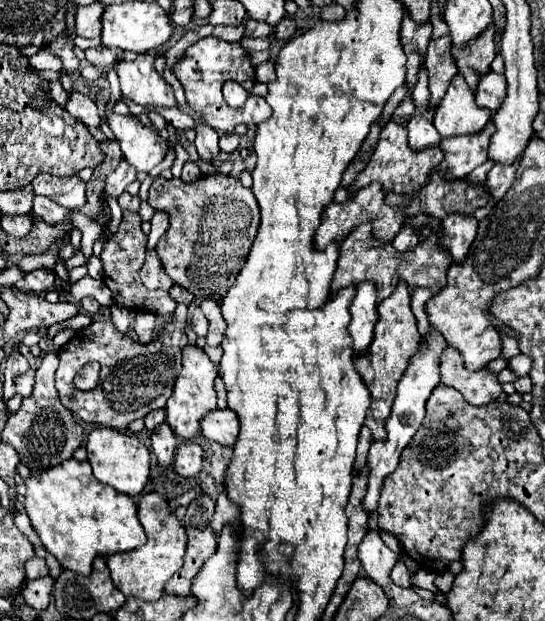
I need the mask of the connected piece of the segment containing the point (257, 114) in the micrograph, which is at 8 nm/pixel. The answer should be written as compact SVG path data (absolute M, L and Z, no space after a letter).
M205 37L197 41L181 61L177 61L173 73L181 81L185 89L185 97L195 117L201 117L209 127L217 133L235 133L235 125L239 123L261 123L271 117L271 107L261 97L247 97L243 107L229 107L221 95L221 87L225 81L237 81L243 89L251 89L255 85L255 67L251 65L249 53L241 47L241 41L229 43L217 37Z

